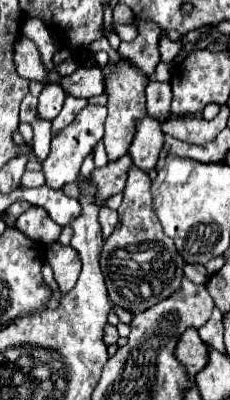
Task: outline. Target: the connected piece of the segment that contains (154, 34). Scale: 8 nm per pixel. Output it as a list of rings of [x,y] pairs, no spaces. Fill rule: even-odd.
[[[135,21],[139,27],[139,35],[135,41],[131,43],[121,43],[119,45],[119,55],[131,63],[133,67],[137,67],[141,73],[145,73],[147,77],[153,75],[157,63],[160,62],[159,47],[157,47],[157,39],[161,29],[155,27],[155,23],[147,23],[147,21]]]

